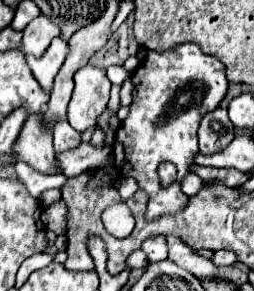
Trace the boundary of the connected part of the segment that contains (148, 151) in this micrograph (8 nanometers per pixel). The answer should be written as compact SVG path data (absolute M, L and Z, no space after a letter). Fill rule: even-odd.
M183 43L165 53L147 53L147 59L137 71L131 111L119 125L113 143L115 167L125 167L125 177L137 179L139 189L147 193L147 221L155 221L161 215L175 215L187 207L189 197L181 191L181 181L191 173L195 157L199 155L197 127L203 115L221 103L225 93L225 67L217 57L205 55L199 45ZM193 79L203 79L203 83L193 83ZM161 161L175 163L177 181L173 183L173 189L159 187L157 193L157 167Z

